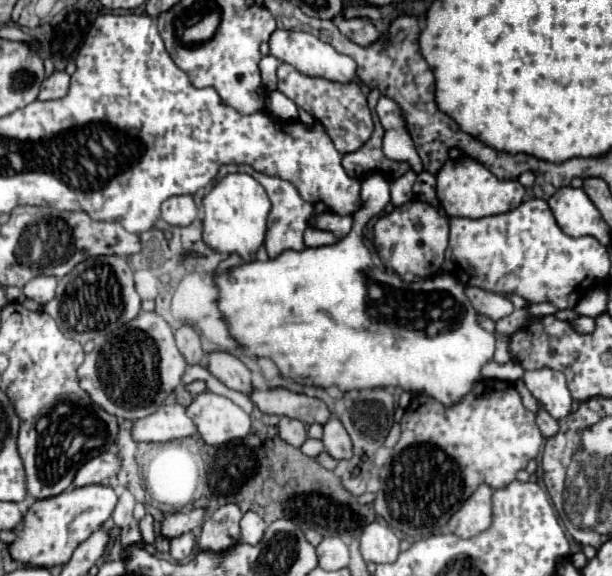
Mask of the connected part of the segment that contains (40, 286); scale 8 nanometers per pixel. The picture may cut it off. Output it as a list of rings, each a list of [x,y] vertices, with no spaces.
[[[38,275],[32,281],[28,281],[28,285],[22,289],[24,295],[28,299],[34,299],[40,305],[46,305],[52,297],[54,297],[54,289],[58,285],[56,277],[46,277],[46,275]]]

